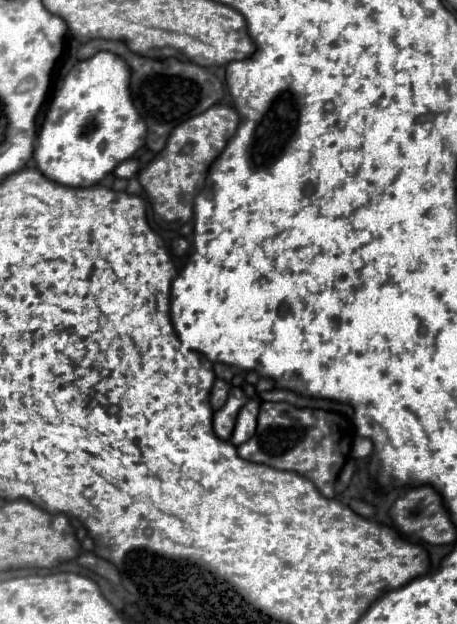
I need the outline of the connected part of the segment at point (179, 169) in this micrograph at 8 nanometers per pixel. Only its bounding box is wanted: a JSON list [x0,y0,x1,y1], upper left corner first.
[137,106,239,222]

